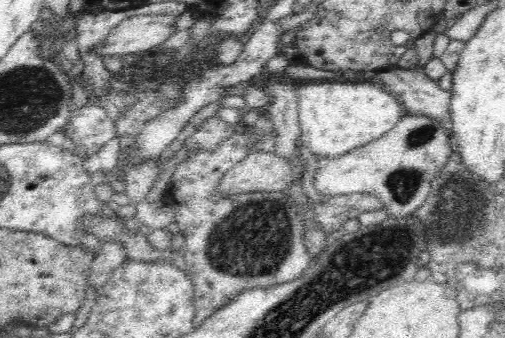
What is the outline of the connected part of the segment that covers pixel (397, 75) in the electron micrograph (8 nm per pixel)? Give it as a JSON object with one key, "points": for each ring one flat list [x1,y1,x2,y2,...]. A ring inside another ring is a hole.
{"points":[[434,31,427,32,416,41,415,48,419,51,420,60,414,68,403,69,395,67,393,70,377,71,376,76,379,81,383,83,381,87,384,87,387,92,401,100,405,113,411,115,425,115,447,124,451,117,449,102,451,101,452,93,441,89,438,86,438,82,429,78,424,70,425,65,427,65,427,62,432,58,436,35]]}

